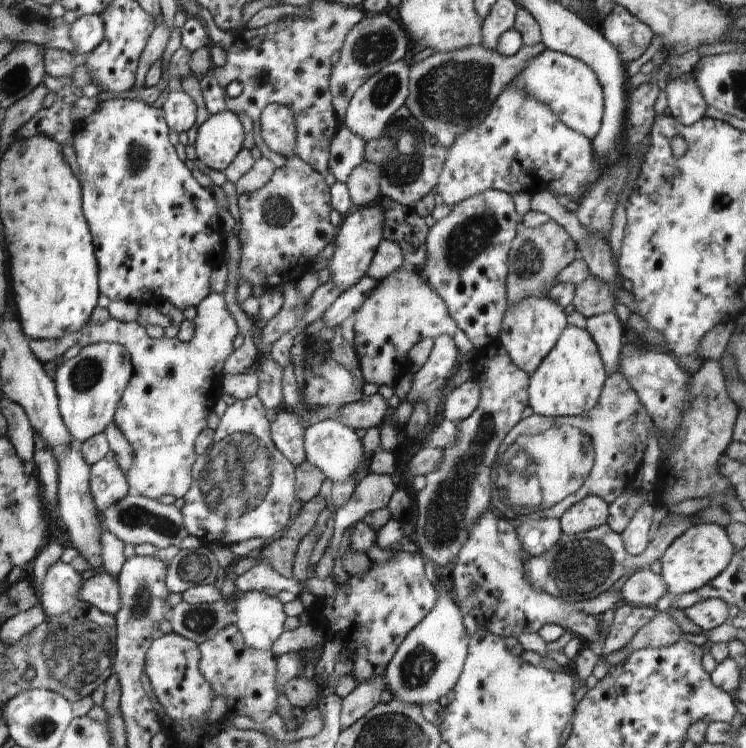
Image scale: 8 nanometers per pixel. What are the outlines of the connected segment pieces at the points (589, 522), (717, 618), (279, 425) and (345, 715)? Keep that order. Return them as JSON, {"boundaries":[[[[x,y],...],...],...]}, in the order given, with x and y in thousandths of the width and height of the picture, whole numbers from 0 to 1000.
{"boundaries":[[[[788,662],[776,668],[748,694],[752,701],[752,711],[771,715],[780,710],[802,706],[812,699],[815,675],[810,667],[796,662]]],[[[966,799],[934,803],[917,818],[941,845],[954,844],[979,829],[979,810]]],[[[371,548],[370,560],[365,564],[365,583],[370,599],[397,624],[409,615],[408,582],[402,560],[394,548]]],[[[512,904],[499,905],[496,909],[479,914],[475,922],[457,939],[457,972],[472,971],[495,949],[499,949],[509,936],[517,932],[517,912]]]]}

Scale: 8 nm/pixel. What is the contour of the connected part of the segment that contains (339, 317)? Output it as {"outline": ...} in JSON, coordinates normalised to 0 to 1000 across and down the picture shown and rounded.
{"outline":[[[492,366],[488,368],[475,384],[456,392],[444,409],[436,414],[430,422],[434,433],[442,439],[456,436],[460,428],[481,414],[485,406],[491,404],[493,394],[499,393],[507,382],[507,376]]]}

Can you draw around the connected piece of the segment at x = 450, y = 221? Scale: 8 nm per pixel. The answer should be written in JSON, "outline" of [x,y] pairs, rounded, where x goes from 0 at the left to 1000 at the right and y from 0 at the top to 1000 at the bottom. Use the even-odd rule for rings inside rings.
{"outline":[[[654,253],[631,262],[603,279],[595,293],[575,305],[572,313],[572,344],[564,360],[547,356],[558,362],[587,392],[599,406],[611,433],[626,447],[637,467],[651,464],[665,456],[673,444],[676,422],[684,406],[680,402],[681,338],[692,316],[692,281],[685,259],[665,253]]]}

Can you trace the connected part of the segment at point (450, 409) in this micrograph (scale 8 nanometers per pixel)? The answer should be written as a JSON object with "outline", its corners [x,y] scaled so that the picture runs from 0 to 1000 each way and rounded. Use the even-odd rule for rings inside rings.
{"outline":[[[627,507],[618,516],[610,517],[591,541],[595,560],[613,564],[635,553],[646,532],[646,520],[635,507]]]}

